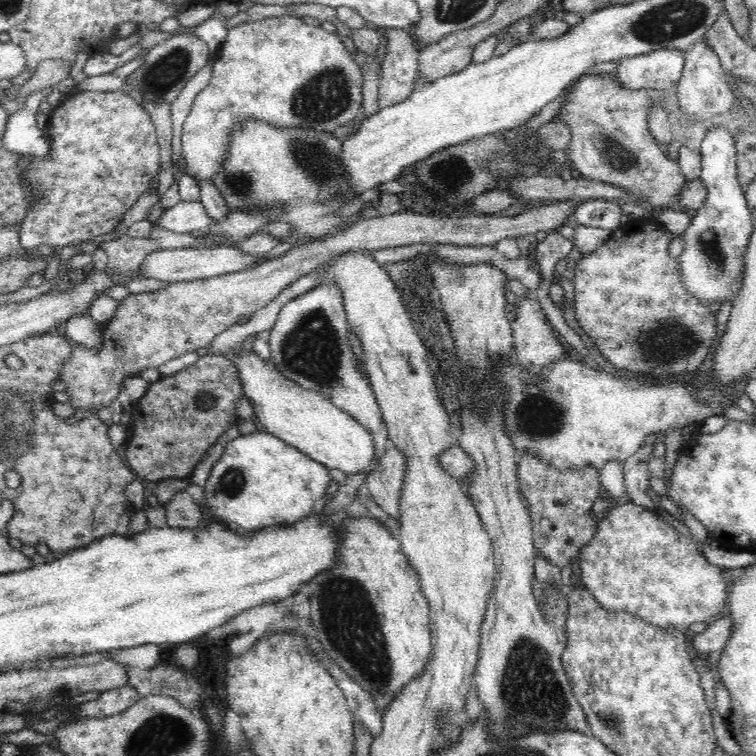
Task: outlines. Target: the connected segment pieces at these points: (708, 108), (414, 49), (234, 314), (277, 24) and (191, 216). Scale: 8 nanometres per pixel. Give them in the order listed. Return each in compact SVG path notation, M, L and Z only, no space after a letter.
M700 38L690 52L686 52L686 63L682 76L677 84L677 101L682 112L693 116L696 120L708 120L718 114L724 114L738 106L736 94L728 83L724 67L703 38Z
M386 27L384 36L387 40L386 55L381 67L378 90L378 105L382 109L406 100L406 97L409 97L416 88L419 74L419 50L414 37L412 37L412 30Z
M571 200L556 201L524 212L496 215L468 214L460 218L430 218L420 214L391 214L358 218L346 230L320 238L310 244L292 247L286 254L240 272L213 276L191 282L170 283L158 292L130 294L116 309L116 314L101 330L102 344L97 349L82 343L71 345L70 356L59 370L58 380L66 384L68 405L74 410L98 412L117 403L124 378L140 376L148 368L157 368L187 352L206 348L218 334L237 324L240 317L250 317L275 300L292 282L310 275L330 257L350 249L368 251L410 246L410 244L451 244L458 246L496 245L504 238L552 232L556 226L571 222L577 209Z
M288 14L279 17L270 16L270 18L264 18L264 20L257 20L254 22L243 22L234 26L234 28L231 28L228 31L226 40L221 44L221 48L216 53L211 79L209 80L208 85L195 96L191 110L183 124L181 135L183 161L187 163L189 172L191 172L193 176L197 176L197 178L210 181L214 176L214 173L218 172L218 169L224 165L223 162L227 155L227 146L230 142L233 126L246 119L260 119L282 128L302 127L302 129L310 128L322 132L332 132L334 129L338 128L338 126L342 126L346 124L346 122L354 120L356 114L358 114L358 110L360 110L360 107L363 105L362 86L364 86L364 73L362 73L362 67L353 60L349 47L350 45L348 42L337 32L330 33L330 31L327 31L320 25L313 26L306 24L302 19Z
M181 200L176 206L164 210L159 216L159 219L155 222L157 228L173 232L174 234L194 234L194 232L198 232L198 230L206 231L210 224L212 224L210 215L200 200L196 200L196 202Z

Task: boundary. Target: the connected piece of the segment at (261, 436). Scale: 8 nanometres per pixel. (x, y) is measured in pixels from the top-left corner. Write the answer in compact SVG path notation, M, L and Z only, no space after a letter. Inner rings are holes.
M258 430L252 434L241 434L226 445L221 459L213 465L205 484L206 507L222 518L226 526L240 526L242 530L238 531L246 536L272 526L290 526L319 510L332 480L328 471L323 464L273 434Z

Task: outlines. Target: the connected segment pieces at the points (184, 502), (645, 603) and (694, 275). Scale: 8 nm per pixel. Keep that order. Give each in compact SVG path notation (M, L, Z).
M187 491L176 492L168 504L164 504L166 524L172 528L198 528L202 526L202 506Z
M632 502L617 505L600 516L594 540L579 550L581 584L602 608L610 612L629 612L652 626L677 628L686 634L690 624L710 624L722 616L722 608L729 596L722 570L708 563L699 547L683 528L653 509Z
M712 127L701 142L700 179L707 188L707 201L691 217L691 225L682 239L685 249L678 257L683 275L683 284L699 302L718 307L727 301L735 301L744 286L745 258L753 231L752 216L747 205L744 188L739 185L736 168L736 139L726 127Z

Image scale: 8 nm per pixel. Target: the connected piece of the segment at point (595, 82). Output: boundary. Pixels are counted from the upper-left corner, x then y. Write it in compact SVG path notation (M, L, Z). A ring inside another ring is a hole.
M613 73L588 74L580 77L574 87L563 100L562 107L555 115L557 120L563 120L570 129L570 144L564 150L572 168L578 170L581 176L588 180L599 180L614 184L628 191L633 201L645 206L675 207L682 185L687 178L682 174L678 161L671 160L667 152L658 146L648 126L650 106L656 100L666 101L667 90L652 88L626 89Z

